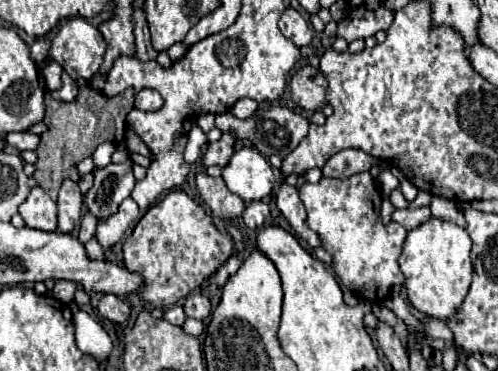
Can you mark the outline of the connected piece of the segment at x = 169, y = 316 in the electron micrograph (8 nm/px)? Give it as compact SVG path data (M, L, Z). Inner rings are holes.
M171 306L165 310L165 316L163 316L167 322L175 324L175 326L183 326L185 322L185 312L179 308L179 306Z

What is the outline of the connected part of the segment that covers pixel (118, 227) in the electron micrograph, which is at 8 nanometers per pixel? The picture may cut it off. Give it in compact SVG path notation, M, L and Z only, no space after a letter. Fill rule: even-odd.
M127 198L119 210L107 218L101 218L101 222L97 224L97 234L95 238L99 240L99 244L107 250L111 248L115 242L119 242L127 230L127 226L139 218L139 208L135 204L133 198Z

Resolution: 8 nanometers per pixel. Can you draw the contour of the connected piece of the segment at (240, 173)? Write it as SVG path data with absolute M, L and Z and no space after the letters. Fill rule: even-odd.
M239 148L223 168L227 188L243 202L263 200L275 186L271 164L255 148Z

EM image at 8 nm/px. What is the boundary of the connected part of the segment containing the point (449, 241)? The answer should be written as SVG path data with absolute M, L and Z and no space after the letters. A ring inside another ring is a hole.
M429 218L421 226L413 228L407 234L403 252L399 256L399 266L405 274L405 290L409 302L417 310L433 318L447 320L451 314L455 314L471 284L473 264L469 252L471 238L467 230L459 228L455 222L443 218Z

